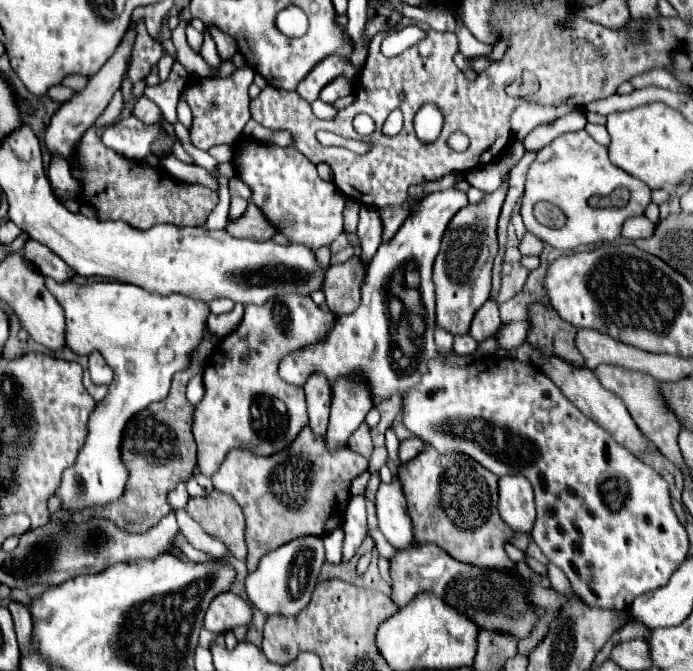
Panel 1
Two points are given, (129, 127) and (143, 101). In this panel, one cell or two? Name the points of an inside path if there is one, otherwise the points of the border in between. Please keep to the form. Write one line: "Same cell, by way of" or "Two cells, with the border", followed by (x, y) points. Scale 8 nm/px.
Two cells, with the border (133, 115), (135, 115), (136, 118), (139, 118), (142, 122), (144, 122), (144, 124), (155, 124), (155, 122), (161, 122), (166, 131)

